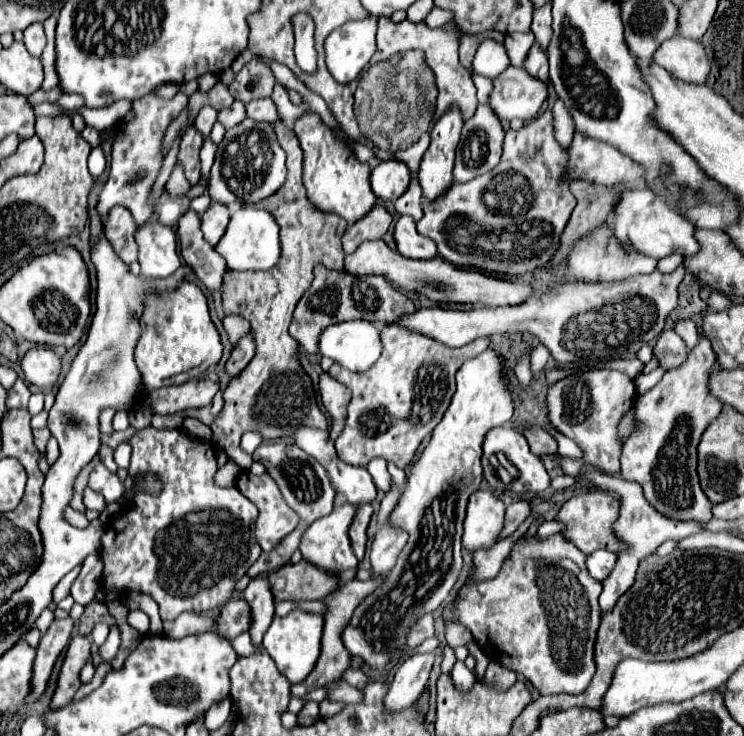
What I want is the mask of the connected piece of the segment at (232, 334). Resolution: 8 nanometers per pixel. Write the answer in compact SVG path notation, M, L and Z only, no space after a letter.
M225 316L225 318L223 318L223 326L225 326L225 332L227 332L231 344L237 344L237 340L251 328L251 326L247 324L247 320L243 320L243 318L239 318L239 316L229 316L229 318Z

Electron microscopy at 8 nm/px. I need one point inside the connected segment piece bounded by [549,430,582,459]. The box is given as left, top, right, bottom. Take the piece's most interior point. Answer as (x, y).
(567, 447)

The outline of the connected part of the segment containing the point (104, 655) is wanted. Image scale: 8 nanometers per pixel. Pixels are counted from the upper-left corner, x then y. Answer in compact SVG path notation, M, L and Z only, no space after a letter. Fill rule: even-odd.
M113 626L111 632L109 632L107 642L99 648L99 656L101 656L101 660L103 660L103 662L111 662L111 660L115 658L117 650L119 650L119 644L121 644L121 632L119 632L117 626Z

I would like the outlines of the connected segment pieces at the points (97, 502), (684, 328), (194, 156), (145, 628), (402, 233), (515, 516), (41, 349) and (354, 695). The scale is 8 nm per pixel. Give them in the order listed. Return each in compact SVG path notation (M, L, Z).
M89 488L85 490L85 506L89 510L97 510L97 512L103 512L105 510L105 500L103 496L99 496L97 492L91 492Z
M681 320L681 322L677 322L675 324L675 332L683 338L683 342L685 342L685 346L687 346L687 352L691 352L697 344L699 344L699 330L697 330L697 326L695 326L695 322L691 322L691 320Z
M189 128L181 140L179 160L183 160L183 168L185 168L185 176L187 176L189 184L199 182L199 150L201 150L203 142L205 142L205 138L197 128Z
M133 610L127 618L129 626L133 626L135 630L139 630L141 634L147 634L149 632L149 616L145 612L139 612L139 610Z
M401 216L395 224L393 230L393 238L397 244L397 250L407 256L407 258L435 258L437 256L437 248L433 240L427 240L425 236L419 236L419 232L415 230L415 220L411 216Z
M517 500L507 506L507 524L503 528L503 536L509 536L517 530L517 526L531 514L531 502L529 500Z
M35 346L31 348L23 360L21 368L25 372L25 380L37 388L49 390L57 384L59 374L61 374L61 358L45 346Z
M333 682L329 684L329 700L335 700L335 702L345 702L345 704L353 704L353 702L361 702L361 690L349 686L347 682Z

